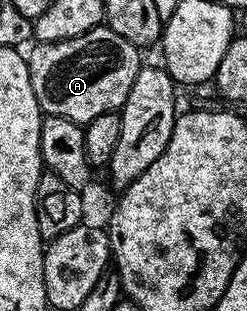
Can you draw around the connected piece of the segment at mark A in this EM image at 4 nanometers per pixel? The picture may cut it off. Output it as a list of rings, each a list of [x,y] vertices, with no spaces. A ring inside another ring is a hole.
[[[104,24],[95,27],[91,32],[83,32],[83,36],[75,36],[62,42],[37,42],[34,47],[33,51],[28,51],[27,61],[31,88],[35,92],[35,100],[41,106],[42,115],[63,116],[82,124],[95,120],[95,116],[120,111],[131,92],[131,84],[135,84],[135,76],[143,65],[139,47],[123,40],[119,32]]]

